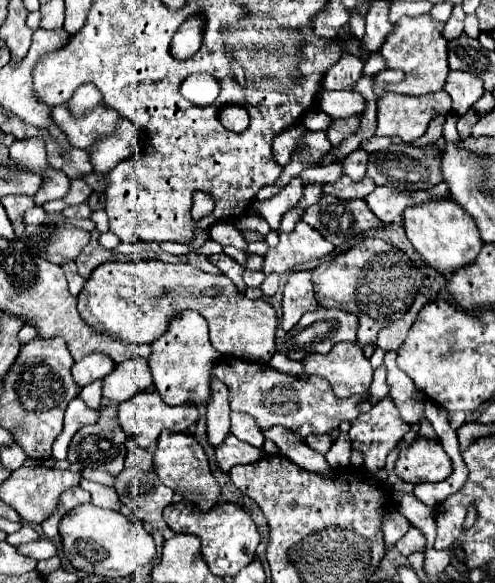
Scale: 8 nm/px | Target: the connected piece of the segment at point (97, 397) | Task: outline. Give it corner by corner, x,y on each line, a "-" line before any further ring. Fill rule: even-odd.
95,380
95,382
87,384
87,386
81,390
79,396
83,398
83,402
85,402
89,408
99,410
99,402
101,402
101,382

